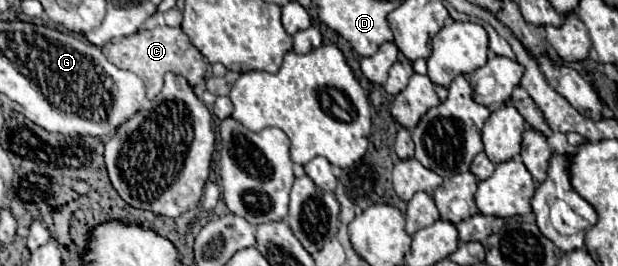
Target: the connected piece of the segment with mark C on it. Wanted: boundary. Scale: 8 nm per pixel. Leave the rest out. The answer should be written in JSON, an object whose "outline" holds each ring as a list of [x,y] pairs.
{"outline":[[[159,25],[155,29],[139,31],[135,35],[123,37],[121,41],[117,41],[109,47],[107,59],[121,69],[129,69],[129,71],[137,73],[147,85],[149,99],[155,99],[161,93],[163,75],[169,71],[185,77],[187,83],[191,83],[191,87],[199,85],[205,79],[205,71],[207,71],[207,63],[205,63],[203,55],[199,51],[195,51],[195,47],[191,47],[191,43],[187,43],[187,35],[183,35],[183,29],[167,27],[167,25]]]}

